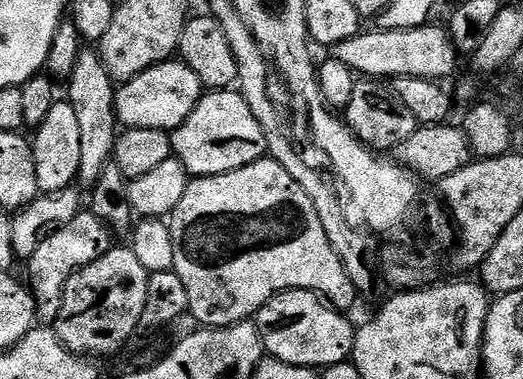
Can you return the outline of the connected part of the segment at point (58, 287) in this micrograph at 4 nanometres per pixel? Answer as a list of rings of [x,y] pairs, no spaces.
[[[81,211],[70,219],[58,231],[54,231],[42,243],[38,243],[38,251],[26,262],[28,278],[26,284],[36,304],[36,325],[40,327],[55,326],[58,311],[62,307],[62,295],[66,291],[66,283],[82,267],[94,263],[109,249],[113,248],[114,237],[104,222],[94,216],[91,211]]]

